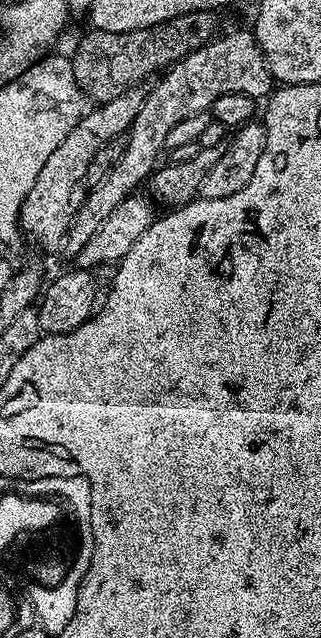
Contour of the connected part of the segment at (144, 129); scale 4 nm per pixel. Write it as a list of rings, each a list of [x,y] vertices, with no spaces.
[[[248,29],[237,30],[226,38],[221,37],[214,37],[203,48],[192,50],[188,56],[174,62],[156,79],[158,82],[154,84],[153,91],[150,89],[146,93],[135,120],[128,128],[123,156],[119,156],[115,168],[111,168],[111,172],[107,172],[103,180],[92,183],[85,199],[81,201],[79,212],[75,212],[67,228],[65,239],[61,241],[60,253],[65,253],[69,260],[76,259],[87,240],[91,240],[91,236],[95,236],[95,232],[103,228],[103,220],[107,220],[107,216],[111,216],[111,212],[119,208],[124,198],[134,193],[133,189],[145,177],[146,181],[157,170],[157,157],[165,150],[167,132],[171,132],[171,128],[175,128],[179,120],[206,113],[213,102],[219,100],[219,96],[227,96],[227,92],[243,92],[254,100],[265,100],[272,95],[275,79],[264,52],[259,48],[257,37]]]

